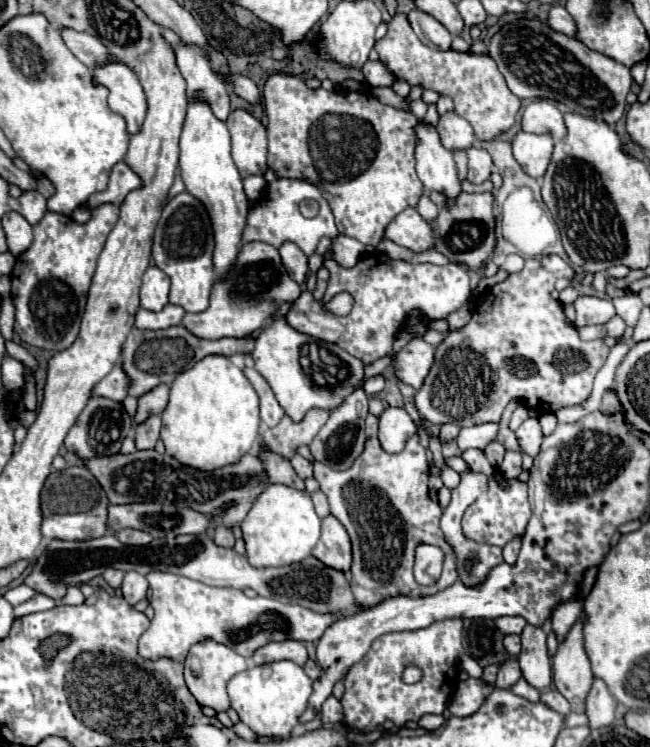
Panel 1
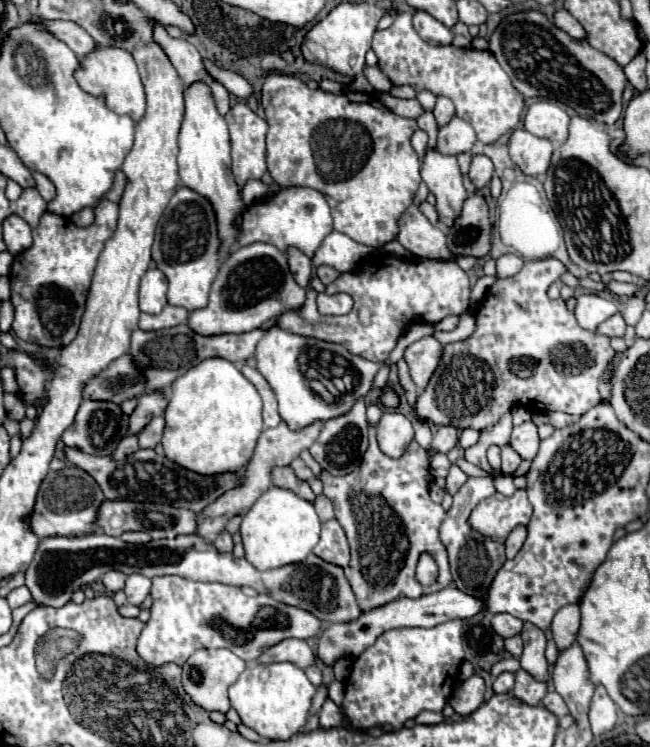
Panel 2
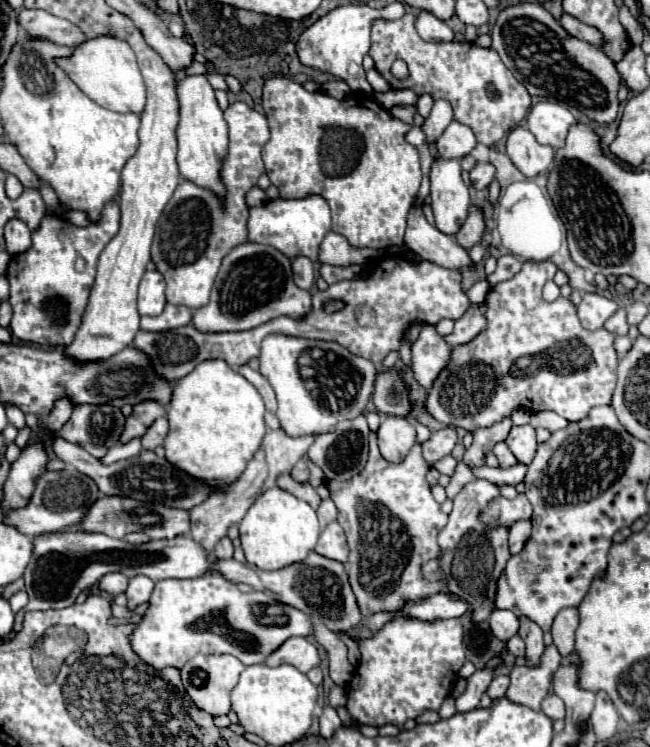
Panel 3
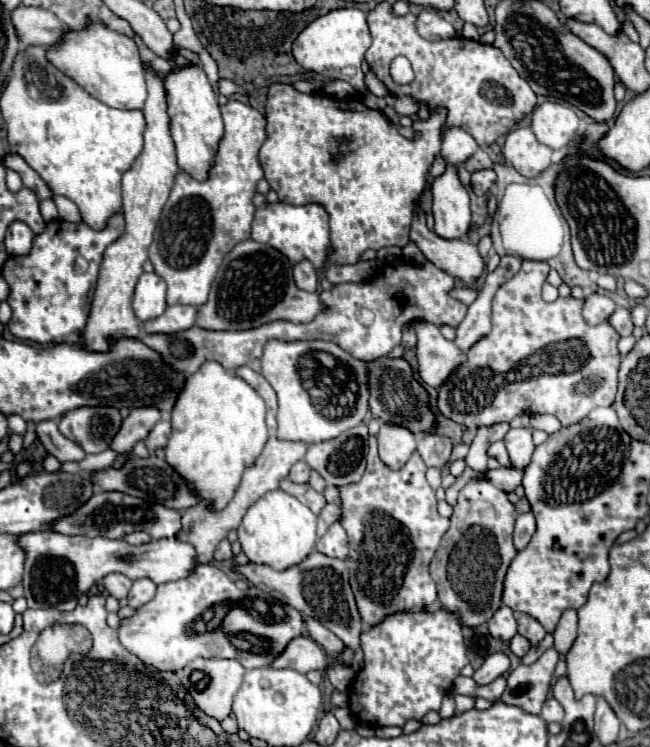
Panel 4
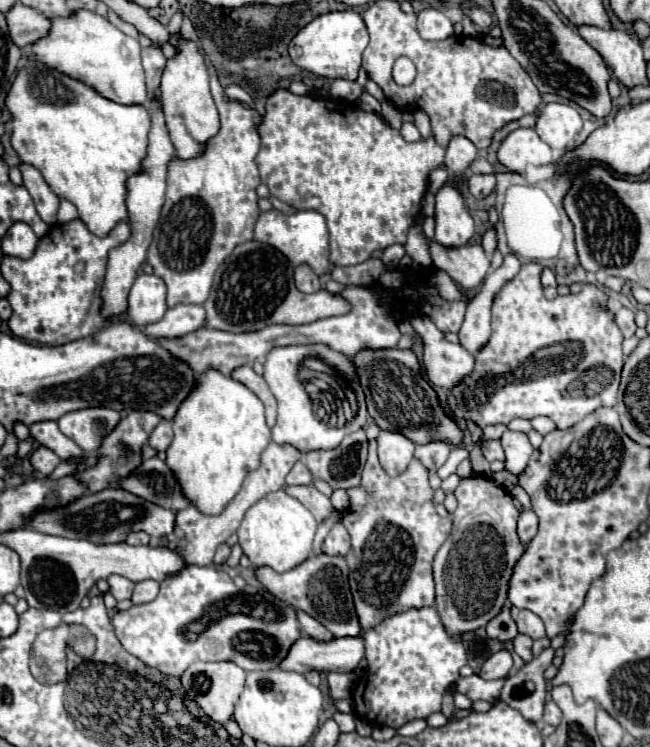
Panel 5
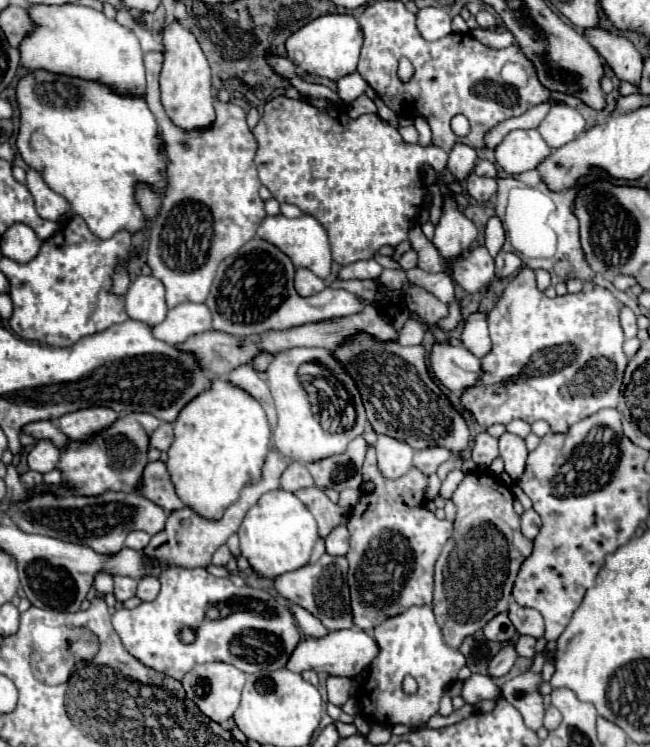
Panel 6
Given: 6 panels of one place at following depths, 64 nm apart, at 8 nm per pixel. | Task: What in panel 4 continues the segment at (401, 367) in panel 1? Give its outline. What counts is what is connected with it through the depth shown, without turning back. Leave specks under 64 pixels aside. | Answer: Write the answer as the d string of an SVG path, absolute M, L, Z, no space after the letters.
M416 320L414 322L418 334L418 364L420 364L420 378L428 386L440 388L450 374L466 362L466 352L462 352L454 342L446 340L438 326Z

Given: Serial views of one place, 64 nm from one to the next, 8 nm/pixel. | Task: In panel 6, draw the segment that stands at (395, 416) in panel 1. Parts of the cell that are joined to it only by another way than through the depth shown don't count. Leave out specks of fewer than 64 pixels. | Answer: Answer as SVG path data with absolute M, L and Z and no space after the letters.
M378 436L376 456L378 456L378 468L382 476L388 480L396 480L412 468L414 450L396 438Z

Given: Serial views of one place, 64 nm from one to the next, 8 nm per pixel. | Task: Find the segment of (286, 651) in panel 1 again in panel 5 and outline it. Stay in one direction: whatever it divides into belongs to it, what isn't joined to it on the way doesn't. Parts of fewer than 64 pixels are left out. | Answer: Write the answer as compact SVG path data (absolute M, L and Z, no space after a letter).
M342 636L328 642L300 638L292 644L288 656L280 664L282 670L294 672L352 672L366 658L362 636Z

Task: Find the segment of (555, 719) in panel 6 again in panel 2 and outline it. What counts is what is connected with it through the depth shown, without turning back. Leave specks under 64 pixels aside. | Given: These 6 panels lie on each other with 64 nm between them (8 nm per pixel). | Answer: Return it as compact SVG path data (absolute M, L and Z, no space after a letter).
M548 692L544 696L544 700L542 700L542 706L548 712L552 712L556 718L562 718L562 716L568 714L568 708L566 708L566 704L564 704L564 700L562 700L562 696L558 692Z

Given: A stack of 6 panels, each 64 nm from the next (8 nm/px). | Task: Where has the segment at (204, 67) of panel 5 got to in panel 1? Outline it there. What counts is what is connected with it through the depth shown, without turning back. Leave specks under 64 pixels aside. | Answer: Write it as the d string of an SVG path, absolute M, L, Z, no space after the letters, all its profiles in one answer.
M190 100L188 102L188 114L184 120L182 136L180 136L180 162L182 162L182 180L186 184L186 190L192 192L212 216L212 228L214 228L214 268L216 276L224 276L228 268L232 266L232 260L236 260L240 250L240 238L244 230L244 220L248 214L248 200L242 188L242 178L230 158L230 136L228 128L222 120L214 116L210 106L202 100Z

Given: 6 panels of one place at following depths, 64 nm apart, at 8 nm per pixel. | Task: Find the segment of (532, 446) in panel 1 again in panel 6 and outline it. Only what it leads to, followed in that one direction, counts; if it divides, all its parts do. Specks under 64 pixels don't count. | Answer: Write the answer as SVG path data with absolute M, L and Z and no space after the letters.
M504 432L500 436L498 446L500 446L500 458L506 464L506 472L510 474L512 482L516 482L520 478L520 474L524 472L524 464L526 464L526 456L528 456L524 438L510 434L510 432Z

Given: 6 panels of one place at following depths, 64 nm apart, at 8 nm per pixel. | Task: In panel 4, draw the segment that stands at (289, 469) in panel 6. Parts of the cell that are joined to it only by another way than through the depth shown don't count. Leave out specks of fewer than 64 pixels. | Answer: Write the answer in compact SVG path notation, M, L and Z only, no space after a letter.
M304 460L296 462L292 466L292 470L290 470L290 476L288 476L290 482L298 482L298 484L306 484L308 478L310 478L310 468L308 468L308 464Z

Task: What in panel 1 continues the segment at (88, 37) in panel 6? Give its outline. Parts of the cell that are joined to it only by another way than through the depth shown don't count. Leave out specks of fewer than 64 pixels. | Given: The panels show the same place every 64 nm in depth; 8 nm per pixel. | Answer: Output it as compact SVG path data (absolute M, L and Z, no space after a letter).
M112 58L106 64L96 66L92 70L92 82L96 86L100 84L110 90L108 94L110 110L124 116L130 134L138 132L146 116L146 96L138 82L136 72L122 60Z

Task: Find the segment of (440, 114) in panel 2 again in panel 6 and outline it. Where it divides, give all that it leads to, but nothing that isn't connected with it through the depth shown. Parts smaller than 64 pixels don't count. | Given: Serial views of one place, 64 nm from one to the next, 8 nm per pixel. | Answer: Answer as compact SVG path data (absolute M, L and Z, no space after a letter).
M278 96L264 106L264 114L252 134L258 144L254 162L262 184L280 204L286 202L298 206L326 228L332 260L342 266L356 260L368 260L382 246L398 246L406 240L416 214L422 210L426 194L426 186L422 184L424 164L430 164L434 170L444 170L448 160L448 154L442 148L404 144L398 130L378 114L364 114L356 120L346 114L330 118L328 112L318 112L306 100L290 100L286 96Z

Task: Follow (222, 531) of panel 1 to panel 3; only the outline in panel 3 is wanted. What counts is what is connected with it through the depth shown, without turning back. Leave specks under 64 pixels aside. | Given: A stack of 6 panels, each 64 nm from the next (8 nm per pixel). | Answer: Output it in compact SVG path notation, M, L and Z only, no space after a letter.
M222 538L218 544L216 544L216 548L214 548L214 556L216 558L232 558L232 542L230 542L230 538Z

